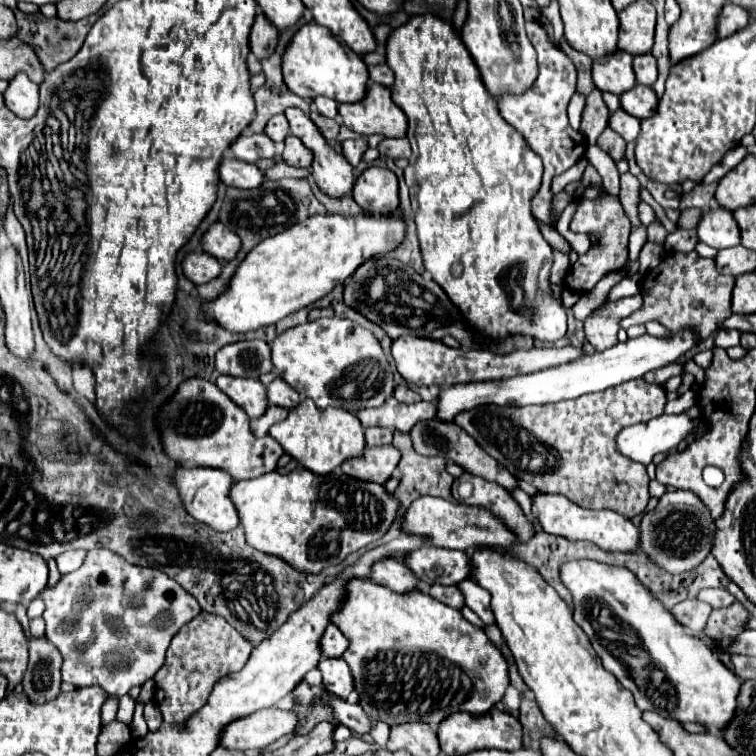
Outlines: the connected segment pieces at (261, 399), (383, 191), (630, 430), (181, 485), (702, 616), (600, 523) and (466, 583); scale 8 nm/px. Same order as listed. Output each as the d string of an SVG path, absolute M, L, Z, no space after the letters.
M218 375L216 385L252 419L260 417L268 407L266 387L258 379L238 379L228 375Z
M368 167L352 187L352 199L370 213L394 213L400 205L398 179L390 169Z
M660 415L648 423L626 427L616 437L618 451L632 461L648 465L656 453L666 453L678 447L694 431L694 419L682 415Z
M178 467L176 471L176 487L180 491L180 497L184 501L184 507L196 521L204 521L210 525L214 531L232 531L240 525L238 511L230 499L230 487L234 485L234 479L220 469L210 469L210 467Z
M696 599L696 601L682 601L682 603L674 605L670 613L674 615L674 619L680 625L684 625L692 635L696 635L696 633L704 631L710 611L712 611L712 607L708 603L702 603Z
M536 495L532 499L532 515L536 515L543 531L564 537L568 541L590 541L598 545L602 551L620 551L620 553L636 553L640 543L640 531L634 527L632 521L626 517L620 517L612 511L590 511L580 509L578 505L572 505L566 497L560 495Z
M464 579L460 585L460 591L466 597L466 605L486 623L494 625L494 613L490 609L490 593L482 589L474 579Z

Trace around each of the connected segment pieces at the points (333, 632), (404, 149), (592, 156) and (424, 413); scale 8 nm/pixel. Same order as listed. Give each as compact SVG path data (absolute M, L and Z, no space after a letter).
M330 623L324 633L324 641L322 641L322 655L342 657L346 649L348 649L348 639L342 635L342 631L334 623Z
M384 139L378 145L378 151L386 157L392 157L392 159L396 159L396 157L406 157L408 159L410 153L412 153L408 139Z
M596 143L588 145L586 157L596 167L596 171L600 173L602 187L606 191L610 191L612 195L618 195L618 191L620 191L620 181L618 179L620 177L618 177L618 169L616 169L616 163L612 161L612 157L606 151L602 151Z
M390 397L382 407L364 409L356 415L364 427L378 425L378 427L390 427L390 429L408 433L418 421L432 419L434 413L436 413L436 403L420 401L414 405L406 405L406 403L400 403L394 397Z

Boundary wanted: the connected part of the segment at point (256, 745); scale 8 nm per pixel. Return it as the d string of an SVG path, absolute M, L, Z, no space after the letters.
M260 709L246 717L228 723L220 733L220 747L248 751L262 749L282 735L292 733L296 727L296 715L284 709Z

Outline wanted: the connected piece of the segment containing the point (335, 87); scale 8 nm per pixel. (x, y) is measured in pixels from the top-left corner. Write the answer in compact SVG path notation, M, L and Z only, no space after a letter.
M314 21L302 25L290 39L282 55L282 75L286 87L304 99L324 95L332 97L338 103L358 103L366 97L368 67L362 61L362 57L348 49L348 45L332 37L332 33L326 27Z

